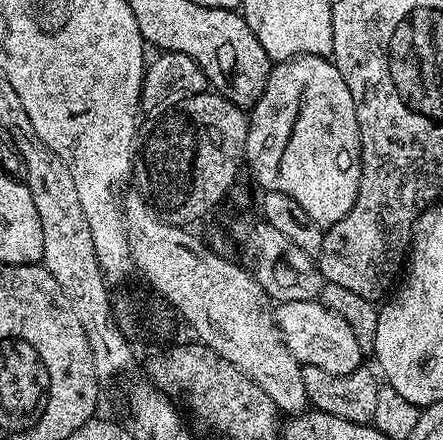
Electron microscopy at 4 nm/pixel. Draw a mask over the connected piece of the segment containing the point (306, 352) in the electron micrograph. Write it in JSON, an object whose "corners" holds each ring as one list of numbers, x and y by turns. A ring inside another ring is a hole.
{"corners":[[319,300,285,301,275,306,274,316,285,347,301,365,322,367,322,371,330,371,330,375,350,375,361,368,360,344,354,339,354,331,350,331,350,323,321,305]]}

